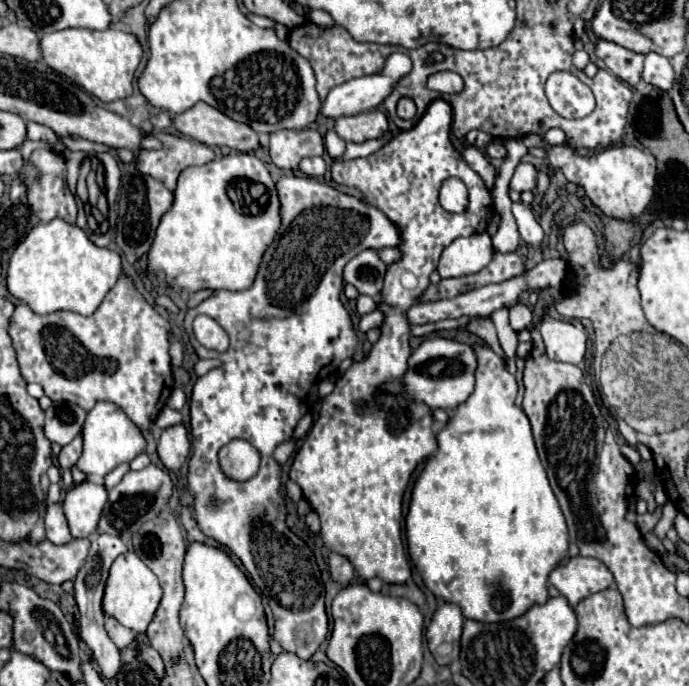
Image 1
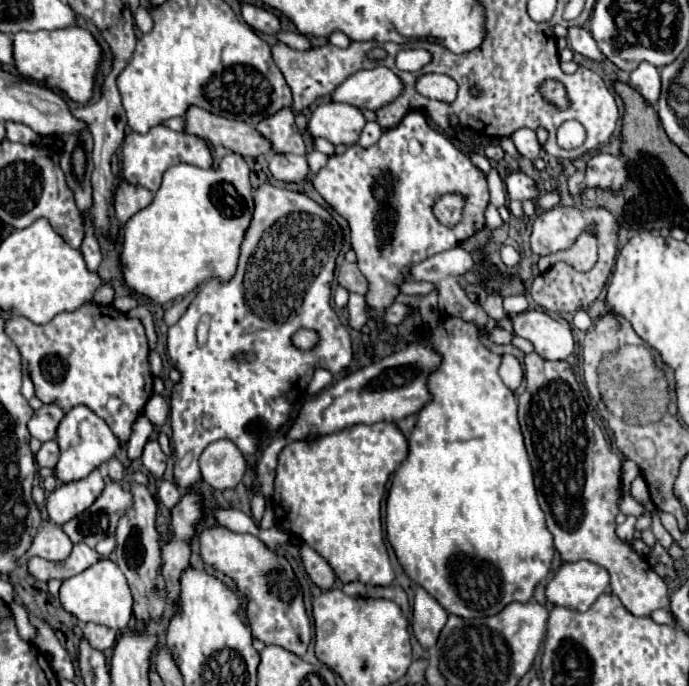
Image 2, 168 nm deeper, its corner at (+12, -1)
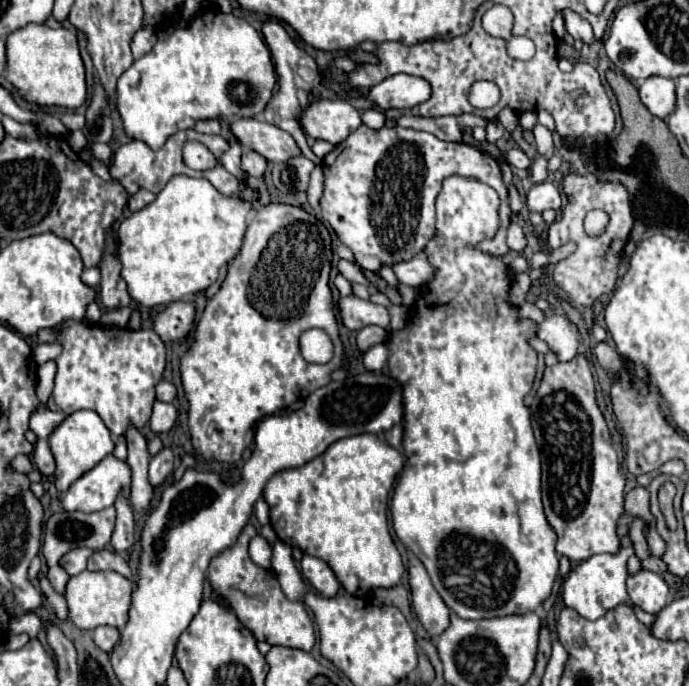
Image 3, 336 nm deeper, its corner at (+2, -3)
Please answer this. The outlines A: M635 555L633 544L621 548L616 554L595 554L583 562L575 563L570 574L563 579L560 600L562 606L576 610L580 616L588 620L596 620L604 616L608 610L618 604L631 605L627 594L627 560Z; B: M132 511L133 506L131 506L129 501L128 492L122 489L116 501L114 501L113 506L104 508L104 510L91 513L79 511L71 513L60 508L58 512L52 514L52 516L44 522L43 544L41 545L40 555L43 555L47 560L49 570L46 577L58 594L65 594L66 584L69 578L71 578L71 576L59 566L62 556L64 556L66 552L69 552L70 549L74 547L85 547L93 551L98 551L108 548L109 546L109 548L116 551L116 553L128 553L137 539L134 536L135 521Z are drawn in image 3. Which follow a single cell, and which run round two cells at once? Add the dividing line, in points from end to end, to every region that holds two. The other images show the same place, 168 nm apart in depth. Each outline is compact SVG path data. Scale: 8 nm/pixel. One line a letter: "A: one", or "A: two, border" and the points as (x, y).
A: one
B: two, border (114, 505), (116, 516), (114, 529), (108, 542), (109, 545)

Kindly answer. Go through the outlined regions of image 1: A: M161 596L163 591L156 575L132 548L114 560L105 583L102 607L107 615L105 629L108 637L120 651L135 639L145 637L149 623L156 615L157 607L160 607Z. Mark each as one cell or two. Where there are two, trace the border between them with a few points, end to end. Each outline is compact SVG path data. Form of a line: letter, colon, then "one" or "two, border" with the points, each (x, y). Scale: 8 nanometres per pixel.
A: two, border (107, 616), (112, 616), (127, 628), (130, 628), (139, 637)

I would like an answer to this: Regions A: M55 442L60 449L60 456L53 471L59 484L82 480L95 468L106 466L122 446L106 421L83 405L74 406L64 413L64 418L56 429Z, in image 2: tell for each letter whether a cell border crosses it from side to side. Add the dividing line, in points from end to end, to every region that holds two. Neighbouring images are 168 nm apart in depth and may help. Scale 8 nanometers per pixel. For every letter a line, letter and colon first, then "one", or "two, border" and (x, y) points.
A: one

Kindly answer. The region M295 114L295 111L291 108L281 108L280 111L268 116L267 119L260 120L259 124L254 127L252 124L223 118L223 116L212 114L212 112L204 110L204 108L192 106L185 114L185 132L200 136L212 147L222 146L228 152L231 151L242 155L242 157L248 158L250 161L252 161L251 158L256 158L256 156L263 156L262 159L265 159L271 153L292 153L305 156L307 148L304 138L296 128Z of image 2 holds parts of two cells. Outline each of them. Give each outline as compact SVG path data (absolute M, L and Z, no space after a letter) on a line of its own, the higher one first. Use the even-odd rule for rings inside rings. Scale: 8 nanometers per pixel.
M198 106L190 107L185 119L185 132L200 136L212 147L222 146L250 161L273 153L272 144L252 124L217 116Z
M281 108L256 124L258 132L272 144L273 153L292 153L300 156L307 154L304 138L294 122L295 114L291 108Z

